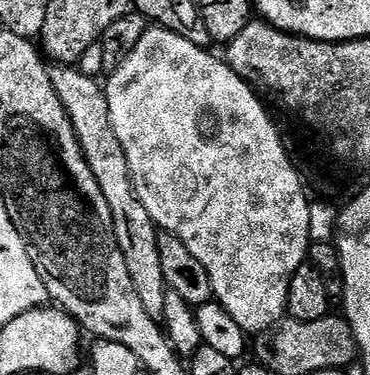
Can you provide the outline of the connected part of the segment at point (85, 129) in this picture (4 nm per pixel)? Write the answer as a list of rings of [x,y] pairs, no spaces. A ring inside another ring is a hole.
[[[75,65],[56,66],[51,71],[51,80],[53,89],[57,89],[57,97],[61,97],[61,105],[65,105],[65,111],[69,113],[69,121],[77,133],[89,169],[93,169],[93,177],[97,177],[97,185],[101,185],[101,193],[105,193],[105,201],[109,201],[117,243],[121,245],[121,253],[125,253],[125,266],[129,268],[129,277],[133,277],[137,297],[141,297],[141,305],[145,305],[147,311],[159,313],[167,303],[167,295],[169,296],[165,273],[161,269],[161,231],[155,226],[155,222],[149,217],[149,209],[141,205],[135,192],[135,182],[131,180],[125,149],[121,149],[121,141],[117,141],[117,133],[113,133],[104,84],[98,78],[87,76]]]

